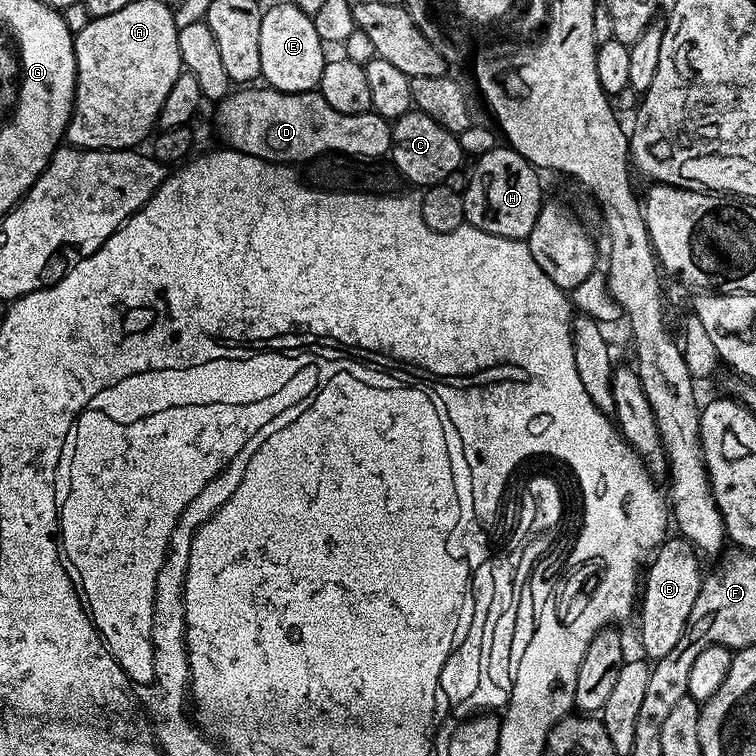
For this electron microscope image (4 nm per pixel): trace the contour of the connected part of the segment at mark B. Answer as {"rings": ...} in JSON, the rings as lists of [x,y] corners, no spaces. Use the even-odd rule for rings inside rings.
{"rings":[[[683,538],[665,539],[655,549],[650,563],[642,576],[642,595],[638,600],[638,616],[640,612],[640,648],[649,661],[655,662],[666,658],[674,646],[678,646],[678,638],[688,625],[690,610],[694,610],[694,598],[698,598],[702,571],[700,560],[692,544]]]}

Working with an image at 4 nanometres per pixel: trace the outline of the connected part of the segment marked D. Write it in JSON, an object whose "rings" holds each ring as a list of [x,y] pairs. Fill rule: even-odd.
{"rings":[[[244,86],[225,96],[217,108],[220,109],[216,112],[216,124],[227,147],[277,164],[292,166],[297,163],[295,160],[315,161],[325,154],[378,160],[387,157],[392,150],[389,121],[373,111],[338,114],[318,90],[279,92],[267,86]]]}

